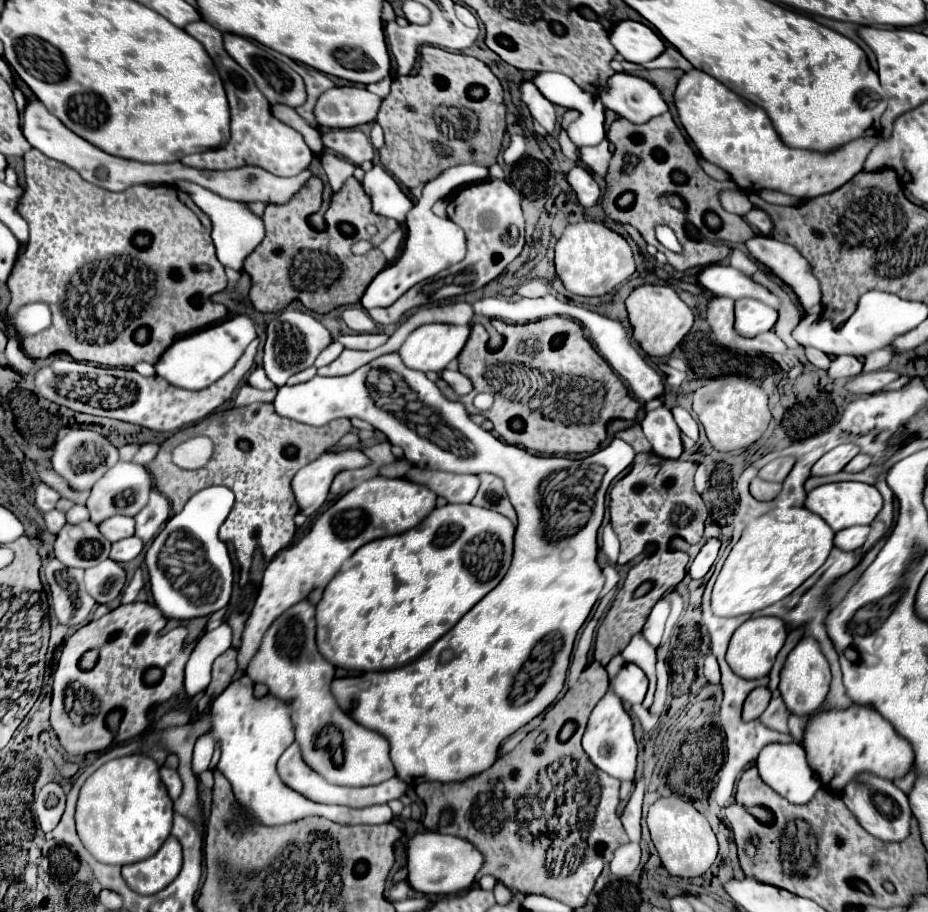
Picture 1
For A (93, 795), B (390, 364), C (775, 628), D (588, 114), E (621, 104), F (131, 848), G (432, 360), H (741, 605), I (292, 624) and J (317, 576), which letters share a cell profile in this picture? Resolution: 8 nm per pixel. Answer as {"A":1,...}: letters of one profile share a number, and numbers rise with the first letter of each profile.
{"A":1,"B":2,"C":3,"D":4,"E":5,"F":1,"G":6,"H":7,"I":8,"J":9}

